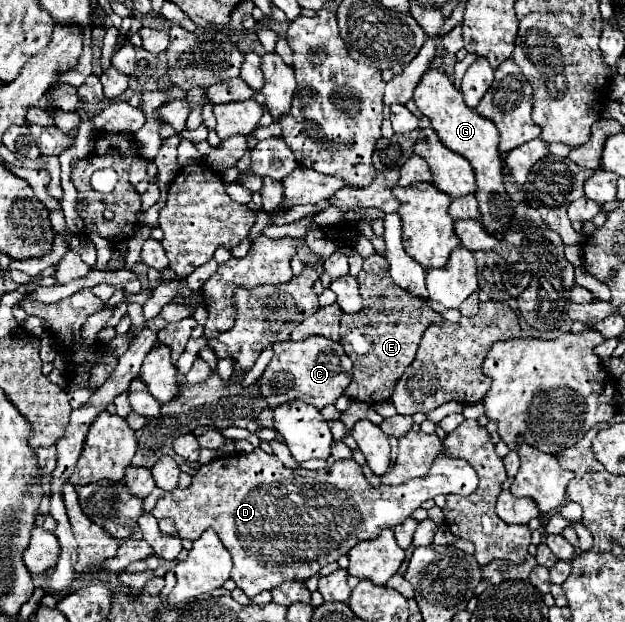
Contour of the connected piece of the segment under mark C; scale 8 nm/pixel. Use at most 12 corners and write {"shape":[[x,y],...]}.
{"shape":[[325,337],[275,343],[255,383],[271,409],[323,409],[353,363]]}

